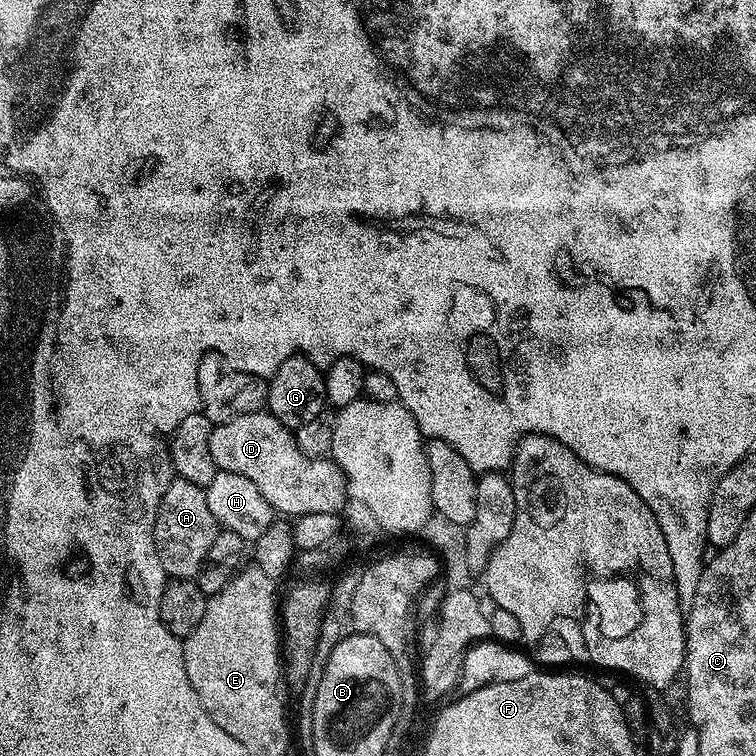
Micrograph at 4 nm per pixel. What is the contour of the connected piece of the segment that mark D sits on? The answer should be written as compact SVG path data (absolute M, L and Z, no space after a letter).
M267 410L235 416L224 424L215 425L210 434L210 458L214 458L219 471L250 478L273 510L285 512L289 518L339 513L344 500L349 499L348 485L335 460L307 456L296 445L293 429L278 422Z

